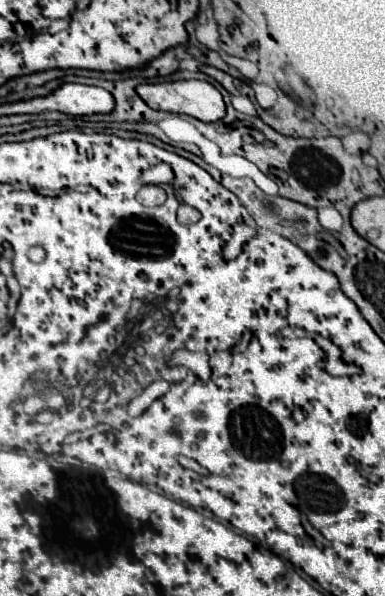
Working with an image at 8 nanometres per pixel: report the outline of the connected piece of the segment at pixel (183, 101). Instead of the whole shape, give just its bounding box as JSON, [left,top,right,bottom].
[139,81,225,123]

